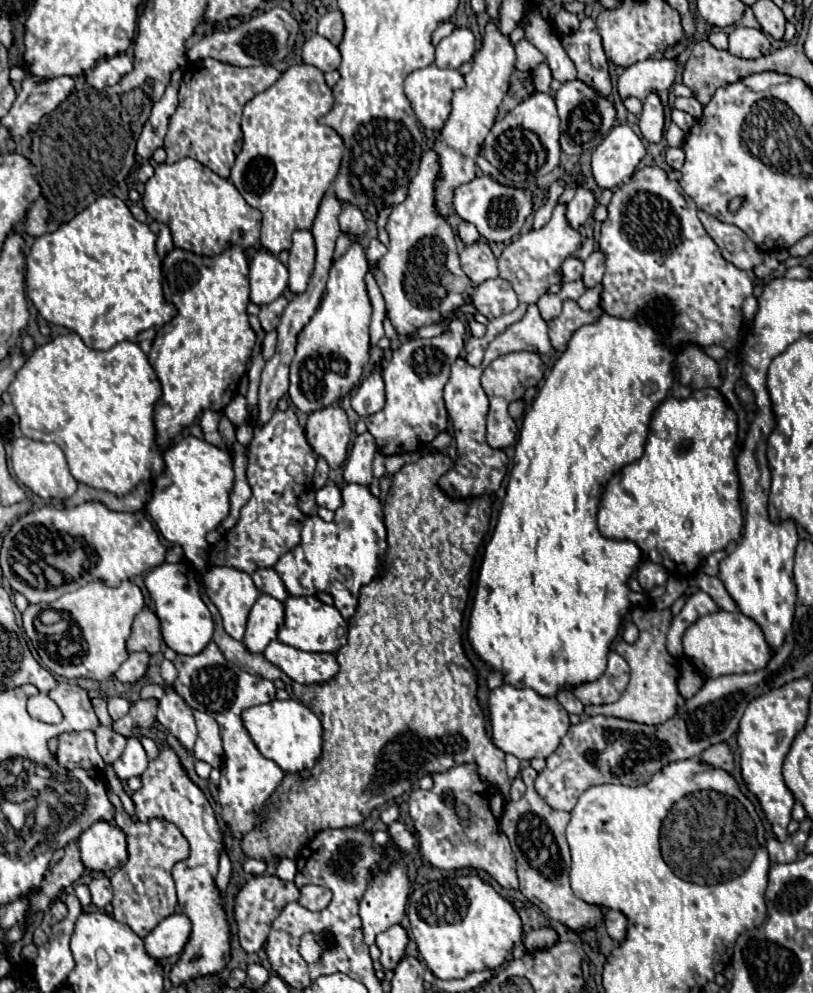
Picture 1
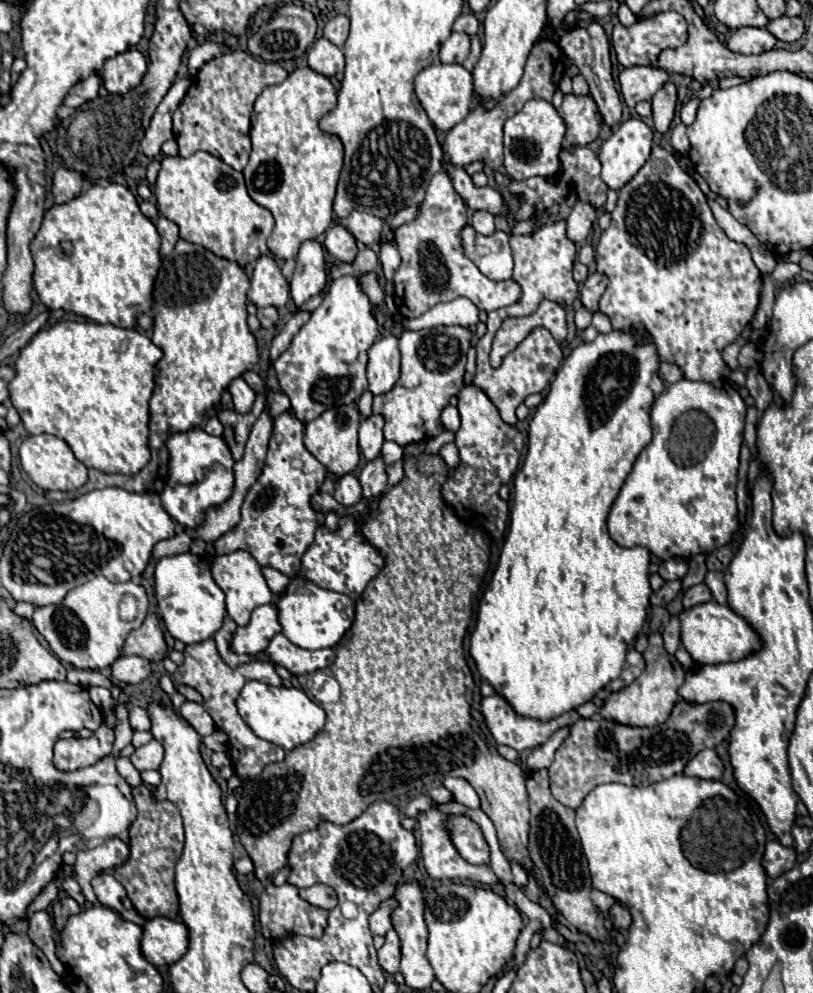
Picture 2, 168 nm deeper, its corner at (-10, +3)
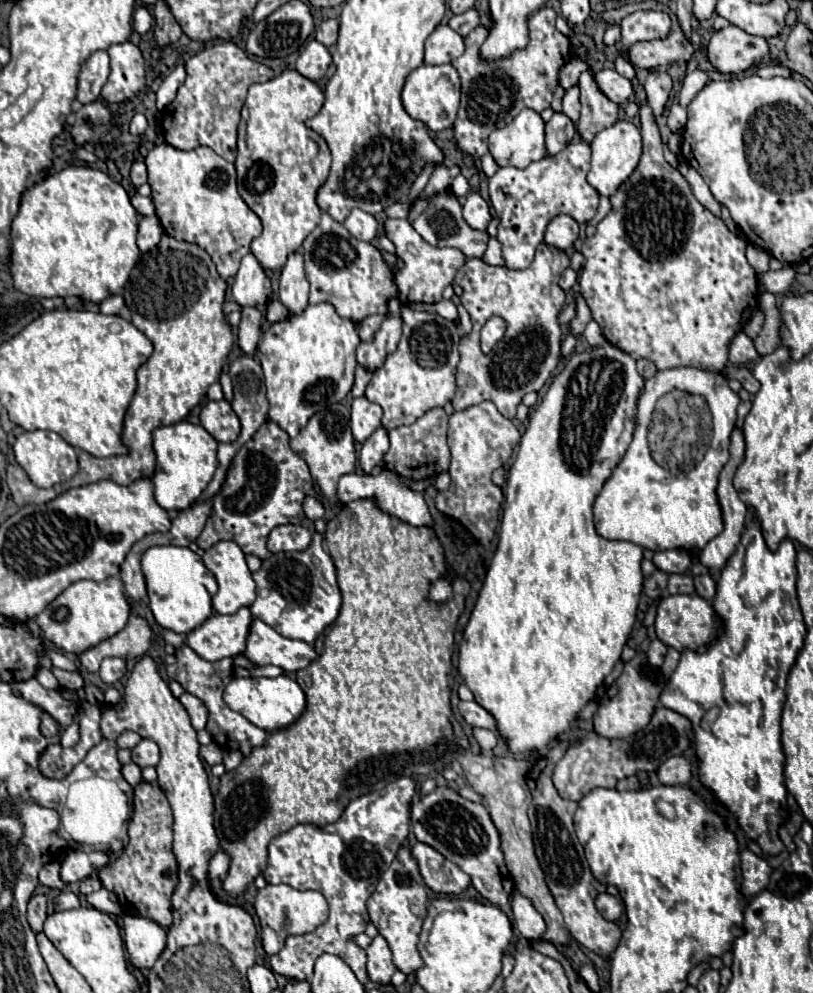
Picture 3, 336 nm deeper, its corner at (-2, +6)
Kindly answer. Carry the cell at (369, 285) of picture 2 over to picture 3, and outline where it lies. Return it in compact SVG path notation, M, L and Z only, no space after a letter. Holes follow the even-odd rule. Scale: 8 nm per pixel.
M322 213L316 229L302 243L302 255L306 265L306 279L310 283L310 303L330 303L344 319L362 323L368 315L386 313L388 301L398 297L392 267L384 261L380 249L372 243L358 241L346 227L334 221L328 213Z

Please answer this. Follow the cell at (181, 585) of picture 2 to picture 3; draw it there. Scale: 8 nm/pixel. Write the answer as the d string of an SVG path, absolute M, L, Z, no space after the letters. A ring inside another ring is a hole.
M176 545L150 547L142 555L142 571L148 587L150 609L162 627L184 635L200 627L212 615L212 591L216 579L192 549Z

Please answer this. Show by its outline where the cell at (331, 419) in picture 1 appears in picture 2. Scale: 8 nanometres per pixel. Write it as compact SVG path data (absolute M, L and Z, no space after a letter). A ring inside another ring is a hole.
M354 404L344 408L326 410L322 416L306 424L304 446L336 476L344 476L352 472L360 462L360 448L358 448L358 426L360 426L360 412Z

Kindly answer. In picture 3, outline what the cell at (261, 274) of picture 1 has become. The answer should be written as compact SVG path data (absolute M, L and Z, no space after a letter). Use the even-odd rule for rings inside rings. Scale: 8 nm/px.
M252 253L240 261L240 269L230 285L230 293L240 307L264 305L272 293L272 283Z

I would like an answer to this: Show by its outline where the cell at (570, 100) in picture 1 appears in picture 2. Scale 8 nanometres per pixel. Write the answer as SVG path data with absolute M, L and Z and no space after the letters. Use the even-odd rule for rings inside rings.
M566 94L562 106L558 108L558 114L564 118L568 126L566 138L562 142L564 150L572 146L588 146L590 142L600 138L604 120L590 94L586 96Z

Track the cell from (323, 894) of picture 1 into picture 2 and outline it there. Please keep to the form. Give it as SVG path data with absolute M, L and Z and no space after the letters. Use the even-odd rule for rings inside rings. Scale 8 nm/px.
M314 884L310 888L304 888L304 890L300 890L300 896L302 896L302 900L310 902L312 906L318 906L324 910L332 910L338 904L336 892L326 884Z

